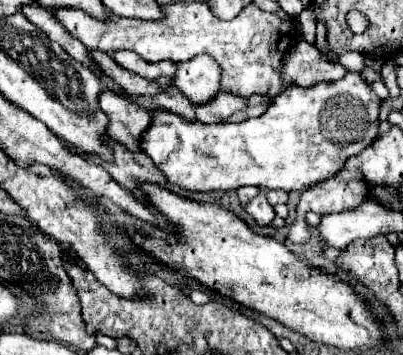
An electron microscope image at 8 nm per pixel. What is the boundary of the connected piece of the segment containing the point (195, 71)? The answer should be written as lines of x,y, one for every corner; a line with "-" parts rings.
196,56
178,64
174,86
178,86
196,106
210,102
220,92
222,68
210,56

